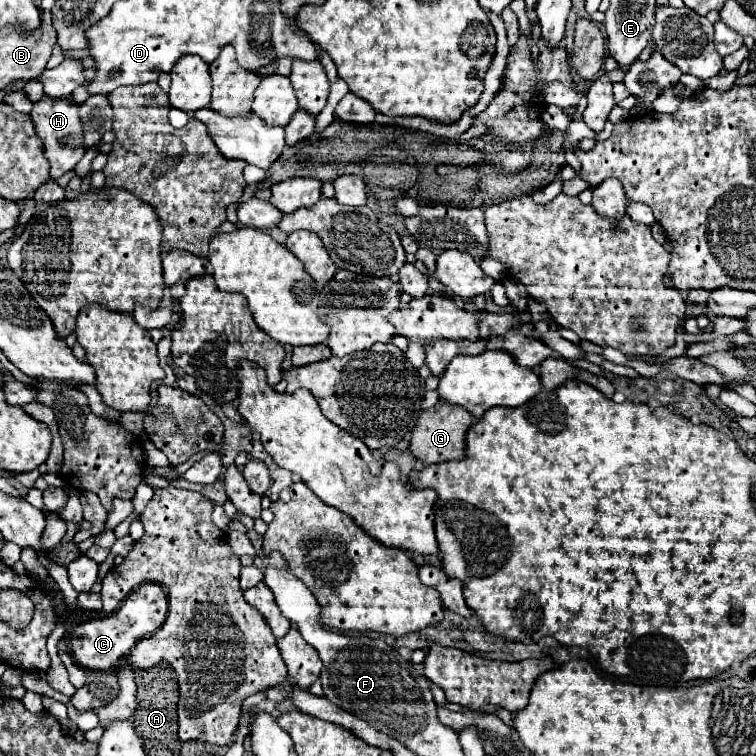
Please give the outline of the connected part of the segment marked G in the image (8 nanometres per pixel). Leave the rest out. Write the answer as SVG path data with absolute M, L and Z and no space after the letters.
M439 401L433 409L423 411L421 417L417 419L417 425L409 441L409 451L413 453L413 457L417 457L425 465L465 459L465 439L471 423L473 423L473 417L465 409L457 409L457 405L441 405Z

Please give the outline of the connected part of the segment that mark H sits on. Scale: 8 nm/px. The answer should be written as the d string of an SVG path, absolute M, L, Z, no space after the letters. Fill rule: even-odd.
M43 97L41 101L33 103L31 119L35 123L35 131L37 131L39 139L43 141L45 157L51 163L51 177L59 179L61 175L71 171L85 155L83 129L81 129L81 121L79 121L79 105L71 103L71 97L67 101L51 101L49 97Z

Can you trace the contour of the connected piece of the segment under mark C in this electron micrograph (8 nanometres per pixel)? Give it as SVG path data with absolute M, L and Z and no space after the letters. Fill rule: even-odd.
M143 583L129 593L129 597L121 603L121 607L101 619L91 619L87 623L79 623L71 627L71 655L75 663L83 669L95 671L115 671L119 661L135 647L137 641L155 633L167 615L167 595L163 593L161 585Z

